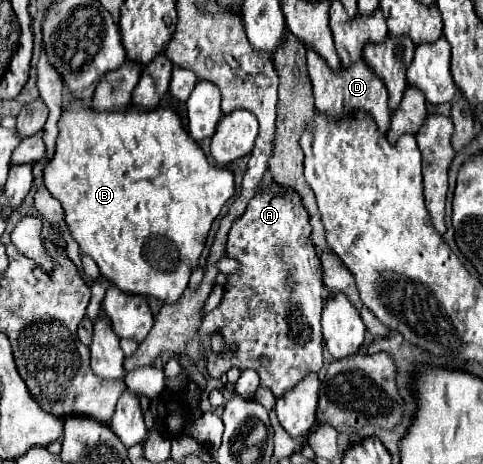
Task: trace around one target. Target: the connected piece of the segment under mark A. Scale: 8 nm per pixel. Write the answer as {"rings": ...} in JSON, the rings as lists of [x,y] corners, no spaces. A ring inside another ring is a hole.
{"rings":[[[279,183],[259,189],[247,203],[245,213],[233,221],[225,253],[239,261],[239,271],[227,275],[221,305],[207,313],[197,329],[205,345],[203,355],[211,377],[219,379],[231,367],[241,371],[255,369],[261,375],[261,387],[271,389],[279,399],[309,373],[321,371],[323,273],[319,251],[309,235],[309,213],[301,197]],[[215,333],[223,337],[223,353],[211,349],[211,337]]]}

